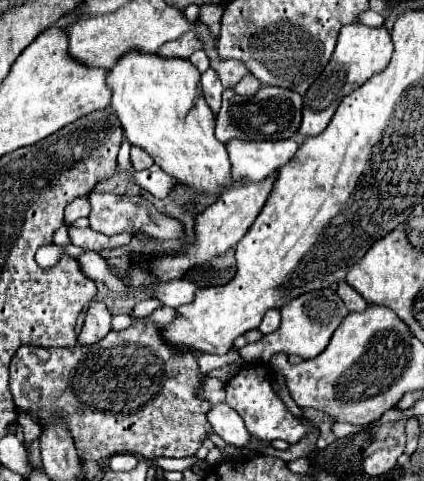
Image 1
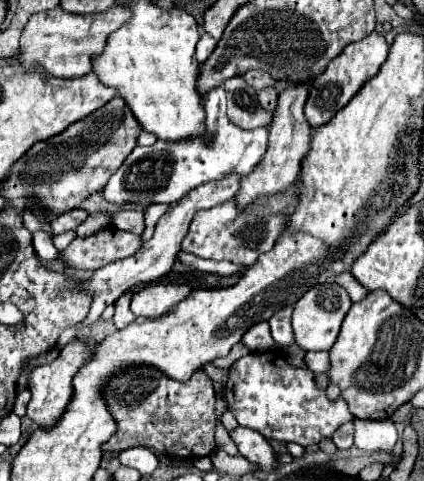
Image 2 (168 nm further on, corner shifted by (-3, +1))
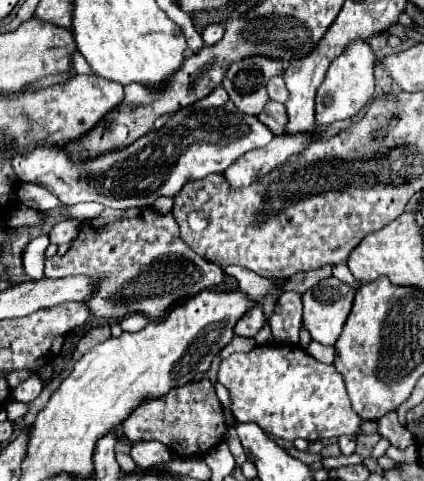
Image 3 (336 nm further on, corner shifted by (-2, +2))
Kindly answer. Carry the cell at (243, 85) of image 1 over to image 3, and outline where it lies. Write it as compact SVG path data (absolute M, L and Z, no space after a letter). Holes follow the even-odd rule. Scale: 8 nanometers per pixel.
M268 102L268 106L264 106L264 110L258 114L258 120L262 124L266 124L276 136L284 132L284 126L286 126L286 108L284 104L278 104L278 102Z

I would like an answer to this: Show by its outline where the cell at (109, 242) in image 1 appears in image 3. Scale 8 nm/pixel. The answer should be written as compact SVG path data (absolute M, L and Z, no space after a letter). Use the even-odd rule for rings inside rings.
M106 208L98 218L82 222L70 250L64 256L46 258L44 274L48 278L76 274L104 276L94 298L86 304L96 318L108 322L122 320L132 312L160 318L172 304L216 286L224 278L220 266L200 258L182 242L172 214L158 216L150 208Z

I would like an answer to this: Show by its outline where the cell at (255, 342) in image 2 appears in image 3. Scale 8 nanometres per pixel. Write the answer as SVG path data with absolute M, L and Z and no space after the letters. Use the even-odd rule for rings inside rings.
M260 306L252 308L234 328L236 336L244 336L244 338L254 338L256 332L260 332L260 328L264 326L264 314L260 310Z

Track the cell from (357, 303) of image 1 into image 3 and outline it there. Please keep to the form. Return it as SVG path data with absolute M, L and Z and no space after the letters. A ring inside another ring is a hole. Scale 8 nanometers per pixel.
M336 264L334 268L332 268L332 274L338 278L338 280L342 280L342 282L346 282L348 286L352 286L352 288L360 288L362 284L352 276L352 272L348 270L348 266L346 264Z

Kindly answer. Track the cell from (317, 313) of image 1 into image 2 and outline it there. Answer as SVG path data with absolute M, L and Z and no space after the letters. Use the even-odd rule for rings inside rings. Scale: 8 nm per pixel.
M327 281L323 285L311 287L295 305L293 311L293 331L295 343L305 351L329 351L339 335L339 327L343 317L351 307L351 299L347 291L335 281Z

